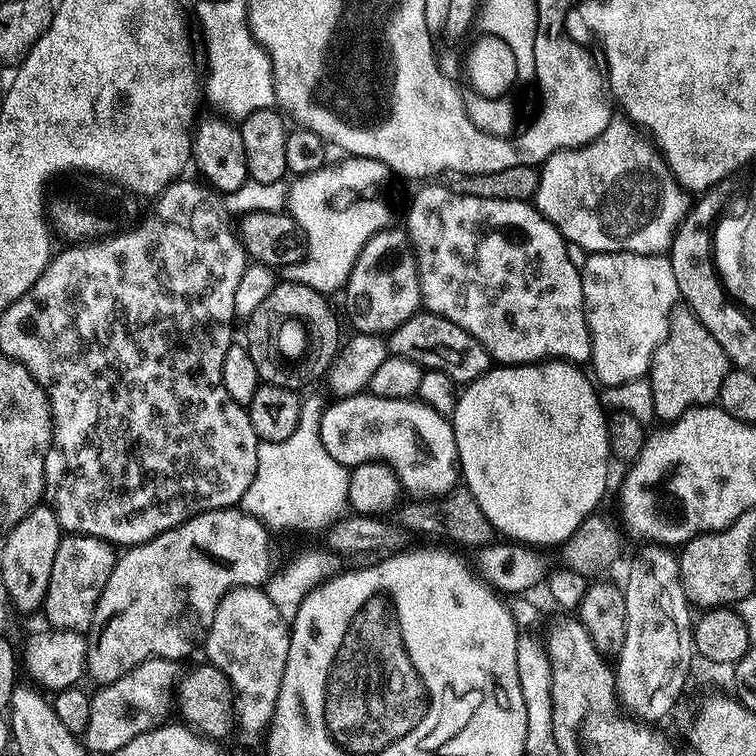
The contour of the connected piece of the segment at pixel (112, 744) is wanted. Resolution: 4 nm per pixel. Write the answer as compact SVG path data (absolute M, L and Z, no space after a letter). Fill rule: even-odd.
M147 660L122 678L97 687L97 692L91 693L90 718L82 733L82 743L89 753L111 754L114 750L122 750L122 746L138 738L138 734L165 723L178 682L176 668L175 660Z

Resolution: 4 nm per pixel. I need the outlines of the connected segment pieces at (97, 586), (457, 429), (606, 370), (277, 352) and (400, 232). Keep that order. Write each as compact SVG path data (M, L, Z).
M68 534L54 554L54 570L50 570L50 586L42 605L42 613L49 620L53 629L61 628L67 632L87 633L94 622L96 603L106 590L106 582L114 570L118 552L107 540L93 536Z
M548 360L534 364L514 364L511 366L492 366L478 379L471 381L468 388L459 393L455 410L450 413L454 438L456 439L456 458L458 472L466 485L468 493L478 502L482 514L492 523L493 529L509 541L519 541L524 546L532 546L532 520L576 520L580 524L597 511L600 499L608 488L608 418L598 395L598 388L583 367L562 360Z
M593 252L586 258L586 266L580 270L584 316L588 320L588 333L592 339L591 371L604 386L618 386L622 382L634 382L649 375L654 350L668 336L668 320L680 300L678 282L674 282L674 270L667 255L638 254L637 252Z
M281 279L274 286L274 290L266 294L266 299L258 305L258 310L254 310L254 314L246 317L248 324L246 347L250 358L254 358L254 366L258 366L258 374L263 383L304 390L307 384L314 383L323 372L325 375L331 369L342 346L342 338L340 340L340 322L328 305L328 299L325 293L314 290L302 282Z
M403 227L383 228L368 239L362 254L358 254L354 262L343 292L348 320L356 332L375 336L390 334L414 313L421 311L420 267L412 239Z

